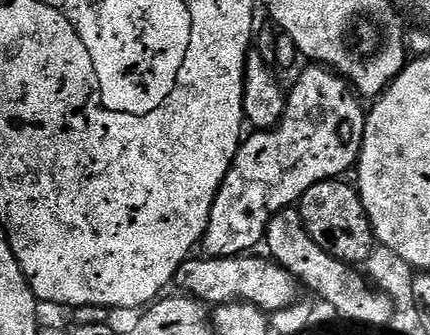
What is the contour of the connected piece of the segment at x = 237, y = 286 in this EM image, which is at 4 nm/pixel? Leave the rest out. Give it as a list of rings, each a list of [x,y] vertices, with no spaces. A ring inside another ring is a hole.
[[[248,253],[229,258],[192,257],[178,267],[174,286],[184,294],[212,306],[245,302],[274,313],[298,300],[299,282],[290,272],[266,256]]]

